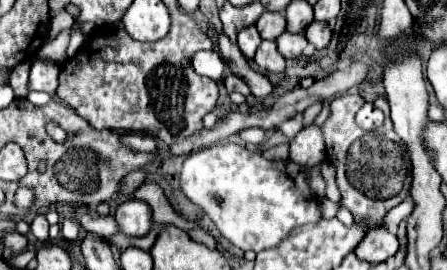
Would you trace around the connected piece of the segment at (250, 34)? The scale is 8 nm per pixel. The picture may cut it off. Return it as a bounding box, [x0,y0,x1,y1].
[237,26,261,58]

